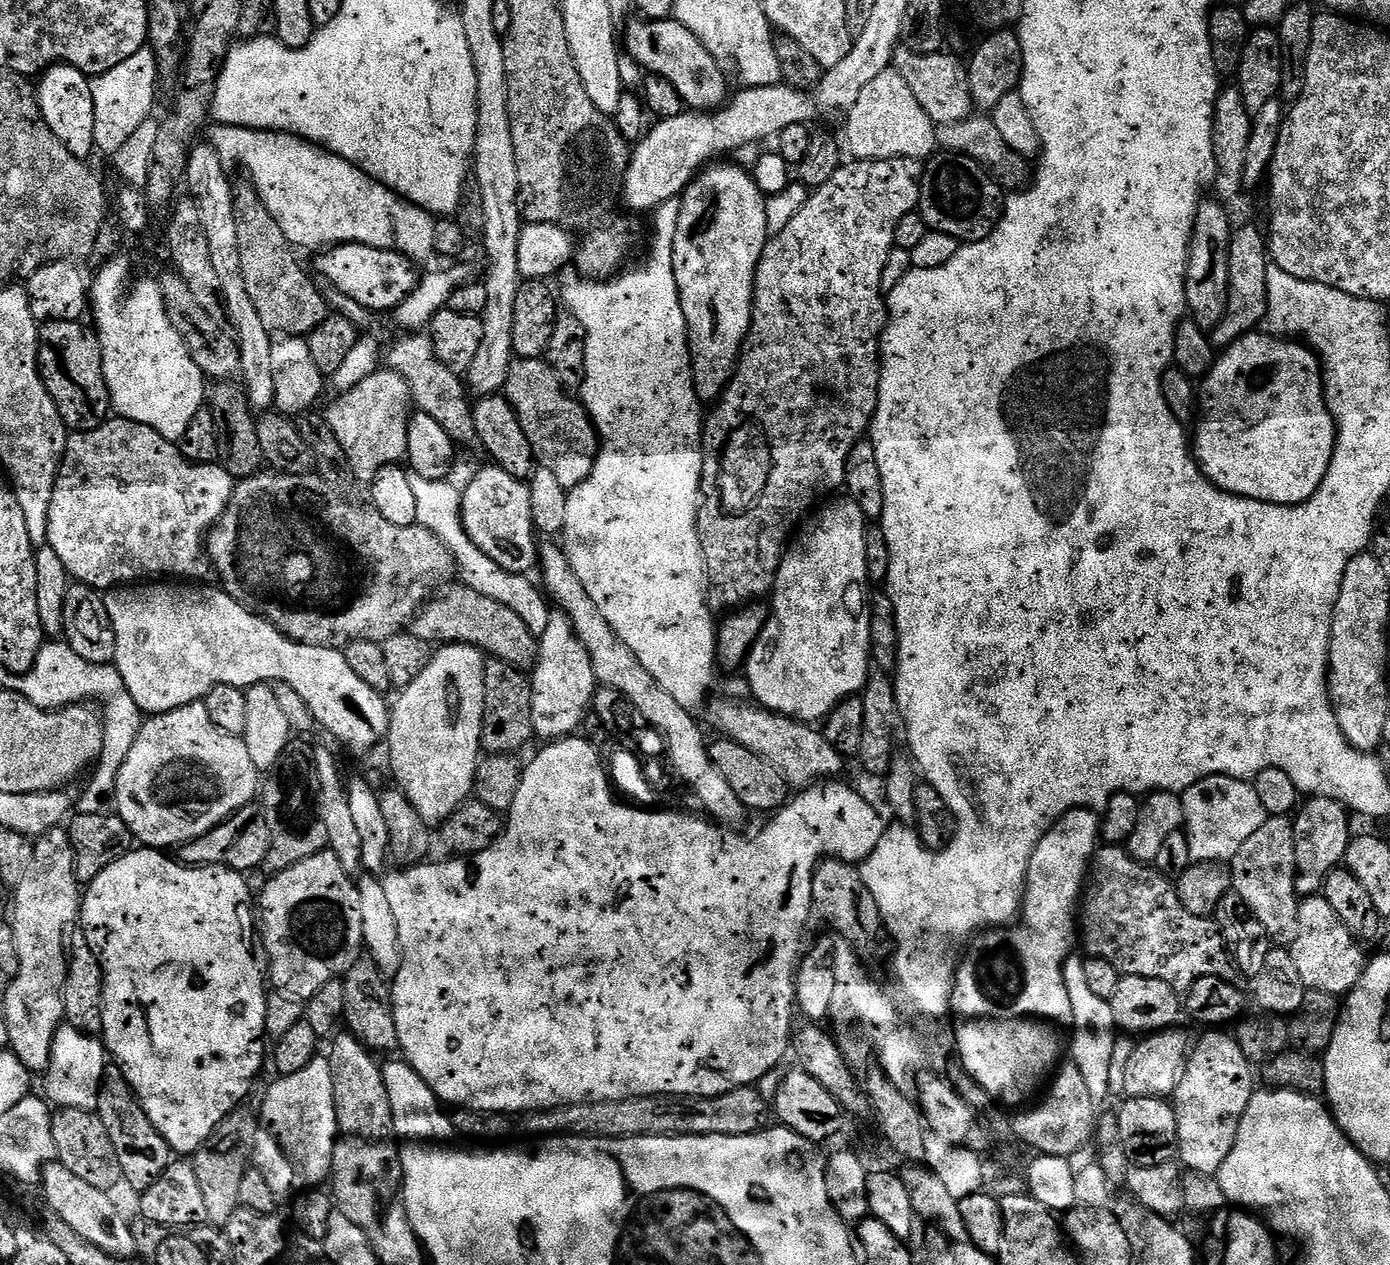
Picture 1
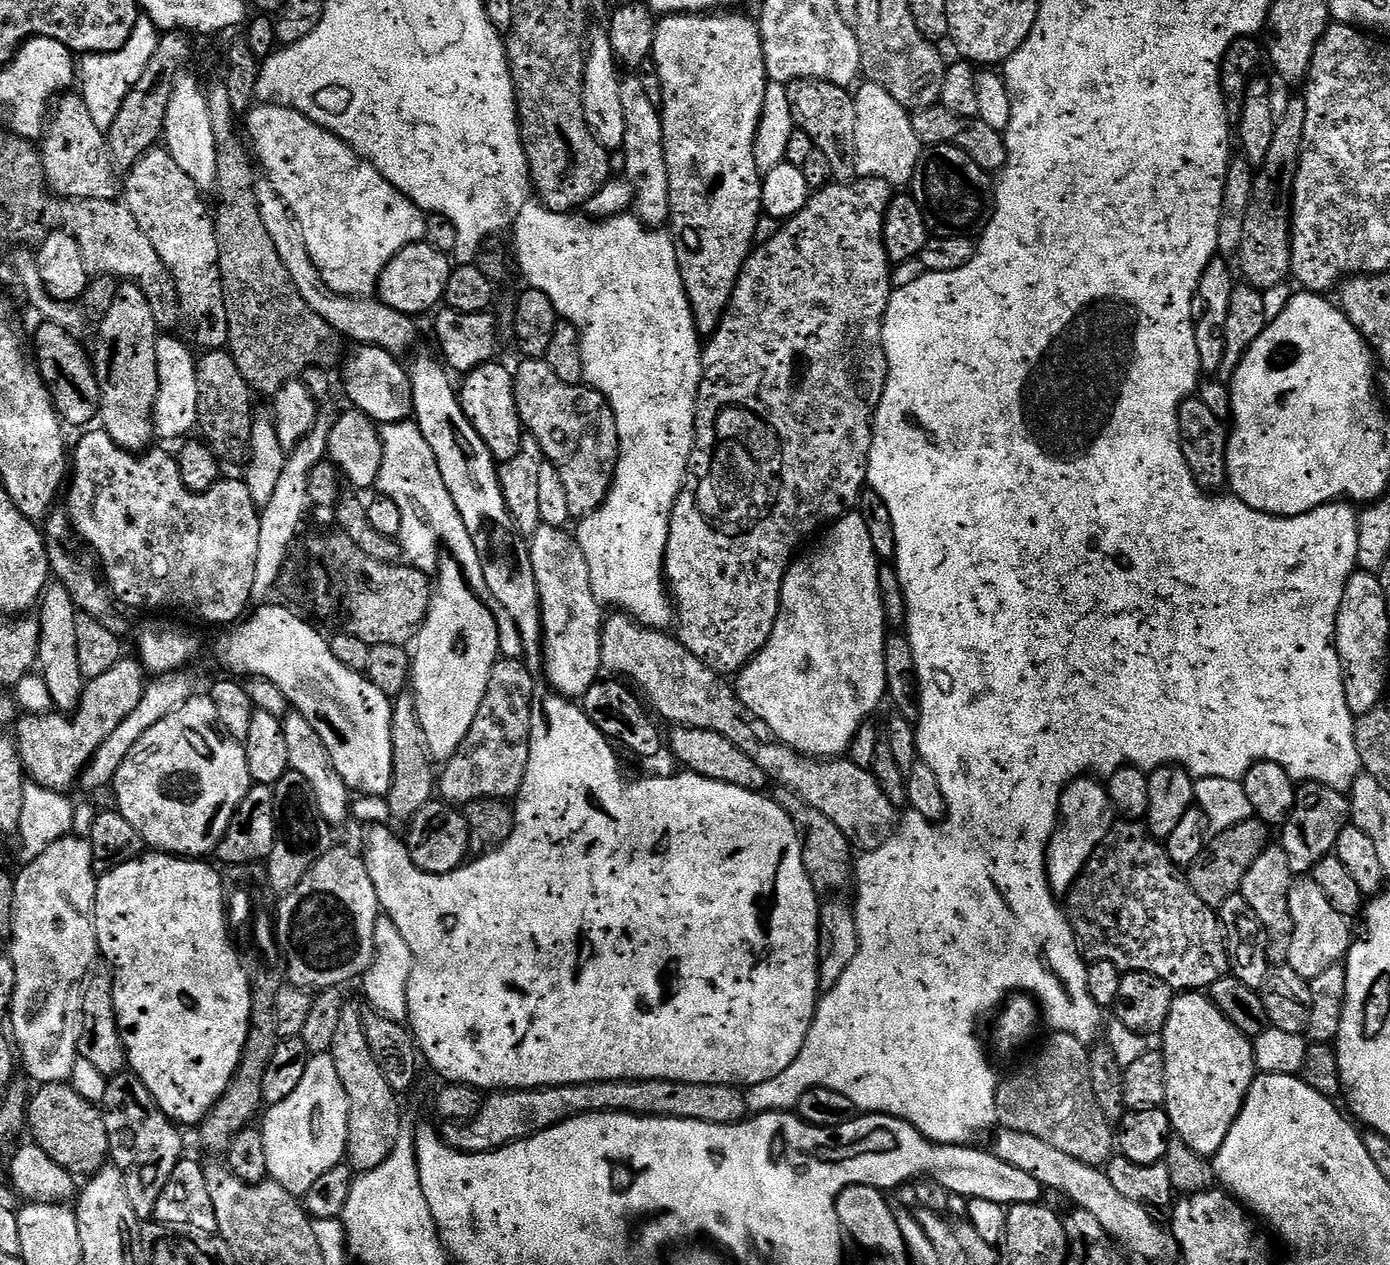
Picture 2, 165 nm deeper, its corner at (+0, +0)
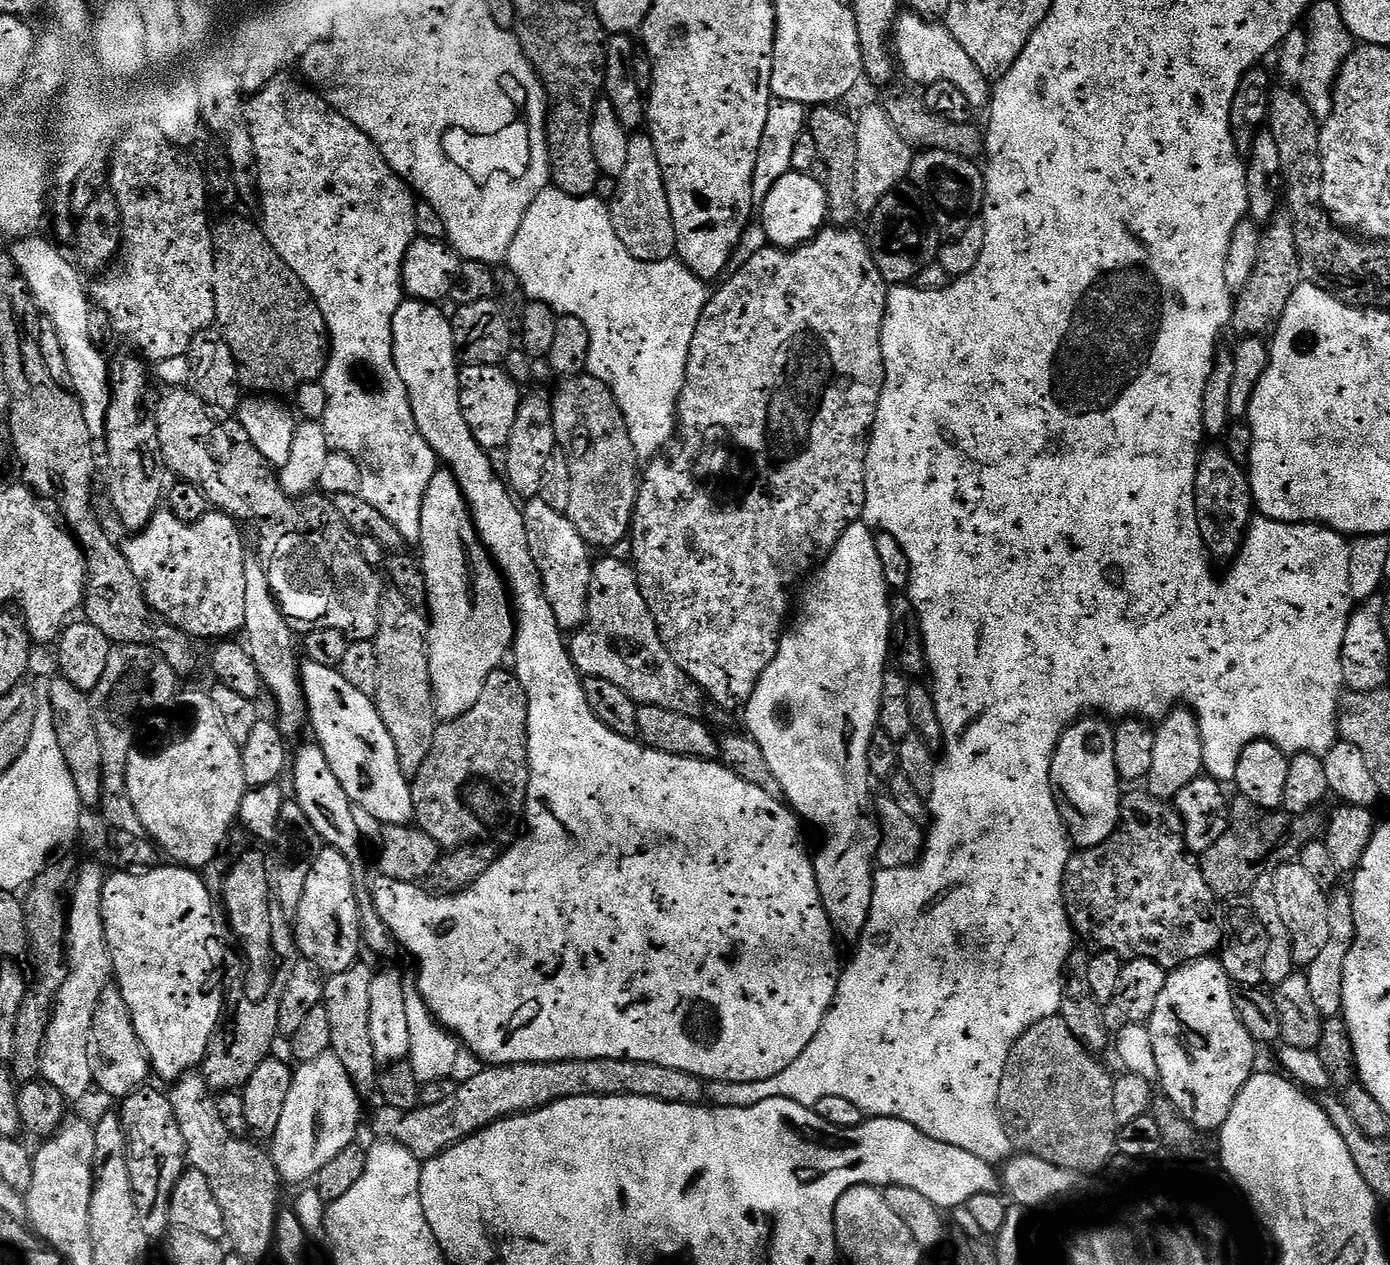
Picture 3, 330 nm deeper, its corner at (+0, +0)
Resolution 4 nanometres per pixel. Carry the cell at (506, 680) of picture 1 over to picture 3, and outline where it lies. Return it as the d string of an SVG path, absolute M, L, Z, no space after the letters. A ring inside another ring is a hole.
M494 671L490 674L490 678L486 678L486 686L482 686L482 695L479 696L478 702L474 702L474 706L470 706L470 710L466 710L466 714L453 720L437 723L434 746L430 746L430 754L426 754L426 762L422 762L422 770L418 770L418 774L411 777L412 801L416 811L415 823L423 832L430 834L430 838L434 838L441 849L464 848L468 844L491 844L493 846L504 844L503 846L508 846L521 835L522 829L525 827L528 783L530 782L530 774L528 773L528 699L526 698L526 690L519 678L516 677L515 671L504 671Z

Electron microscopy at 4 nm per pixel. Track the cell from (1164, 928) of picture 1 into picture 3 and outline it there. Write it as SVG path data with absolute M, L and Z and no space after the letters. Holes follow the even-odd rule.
M1147 790L1125 791L1120 798L1120 825L1114 834L1098 846L1073 851L1064 871L1064 908L1077 937L1091 934L1092 920L1100 928L1110 927L1112 920L1128 923L1132 936L1118 937L1115 947L1129 948L1133 957L1158 962L1165 970L1211 957L1219 949L1224 926L1217 900L1206 886L1199 859L1186 846L1182 818L1169 801L1154 798Z

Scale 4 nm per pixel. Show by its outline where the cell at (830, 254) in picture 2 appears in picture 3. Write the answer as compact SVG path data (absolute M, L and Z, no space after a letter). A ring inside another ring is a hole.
M825 226L820 229L819 234L807 244L801 244L798 248L791 250L787 248L777 248L775 246L760 246L760 249L729 278L719 285L720 289L713 291L708 297L708 304L702 310L698 326L694 330L694 338L690 342L690 354L688 355L688 365L686 366L686 382L680 395L680 401L676 407L678 417L678 444L680 449L667 460L667 455L661 454L643 469L642 479L638 484L636 494L636 512L632 515L632 526L630 529L630 545L632 544L632 556L638 586L642 598L646 598L646 606L650 606L650 614L654 614L656 625L660 631L662 642L670 650L670 654L678 662L678 666L686 675L691 678L699 688L704 691L711 700L711 703L719 704L725 710L743 709L748 703L748 699L754 694L756 684L760 680L760 675L770 666L774 654L780 645L780 638L786 631L786 621L790 616L788 603L792 600L792 587L799 582L800 576L807 577L826 557L838 546L838 538L851 524L857 523L863 517L864 503L866 502L866 454L868 453L868 438L872 435L872 427L876 421L876 411L878 402L882 398L882 386L884 385L884 359L882 358L882 322L886 314L888 305L889 285L885 284L882 274L878 274L878 266L874 266L872 252L868 249L868 242L863 231L851 232L853 229L848 226Z

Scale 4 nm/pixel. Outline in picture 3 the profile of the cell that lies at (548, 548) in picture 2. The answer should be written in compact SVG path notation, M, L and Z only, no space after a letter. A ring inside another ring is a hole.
M529 500L523 505L522 511L526 522L526 539L530 541L530 554L534 554L534 566L538 566L538 574L544 583L544 593L550 602L550 610L554 610L554 618L558 618L561 630L571 634L577 628L584 627L584 622L588 619L588 587L594 563L590 545L582 538L582 534L578 534L578 530L574 530L574 522L570 522L567 514L546 506L544 500Z

